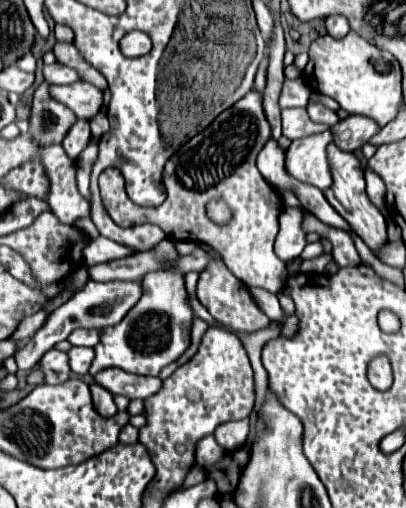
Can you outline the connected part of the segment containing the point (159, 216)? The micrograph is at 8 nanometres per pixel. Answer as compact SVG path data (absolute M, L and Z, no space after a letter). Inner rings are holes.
M248 91L232 109L220 113L220 117L216 117L212 121L212 125L208 125L202 133L194 135L190 141L186 141L180 149L176 149L176 153L166 161L164 165L164 173L162 173L162 181L166 187L166 201L158 207L140 207L136 203L132 203L124 191L124 179L120 175L118 169L108 167L100 173L100 197L102 203L108 211L108 215L114 219L116 225L120 227L132 227L138 223L154 223L158 225L166 237L170 241L200 241L200 243L208 243L212 245L220 255L222 261L226 263L226 267L234 273L234 277L238 277L242 283L246 283L248 287L262 287L270 293L278 293L286 279L286 263L278 259L278 255L274 253L274 239L278 235L278 215L282 211L282 201L278 197L278 193L272 189L272 185L260 175L260 171L256 169L256 155L258 151L264 147L264 143L270 139L270 125L264 117L264 109L260 105L260 93L256 91ZM220 197L224 199L234 217L228 225L220 227L216 223L212 223L206 217L206 203L208 199Z

